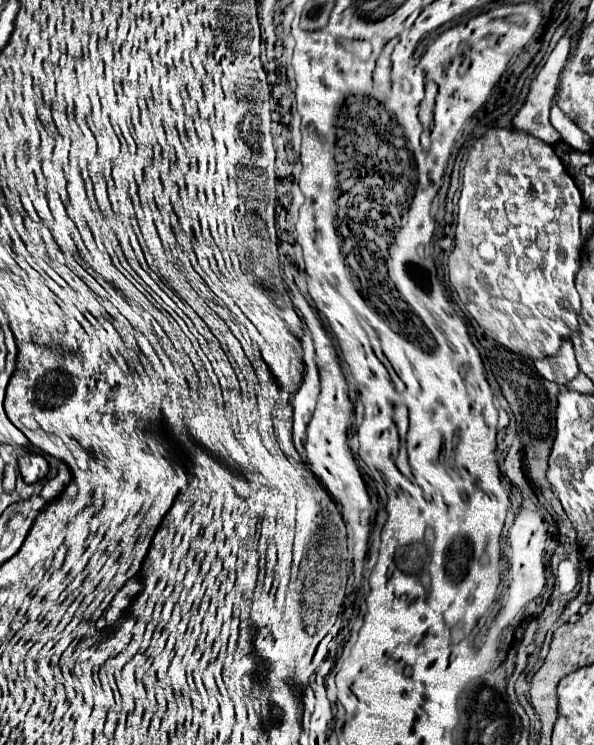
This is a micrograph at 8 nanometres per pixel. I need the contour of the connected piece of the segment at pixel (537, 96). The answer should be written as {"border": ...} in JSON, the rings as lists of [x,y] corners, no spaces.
{"border":[[[566,32],[558,40],[558,44],[552,50],[552,54],[548,56],[546,64],[542,66],[538,76],[532,80],[530,92],[524,100],[524,106],[512,118],[512,126],[516,130],[524,130],[524,132],[544,140],[546,144],[556,144],[560,140],[560,134],[554,130],[554,126],[548,120],[548,112],[550,112],[550,102],[554,96],[558,72],[562,70],[568,50],[570,50],[570,36],[572,34]]]}

